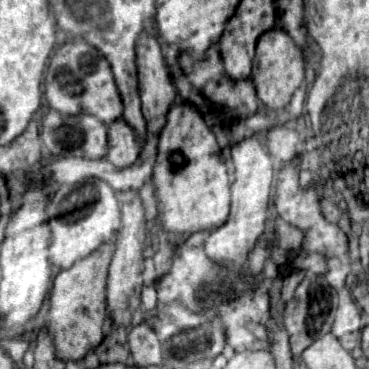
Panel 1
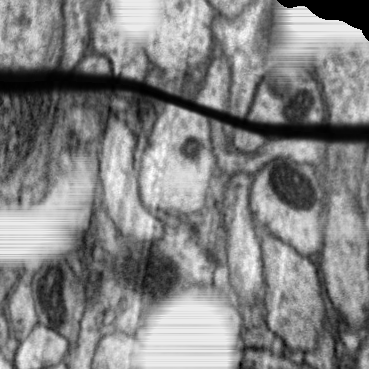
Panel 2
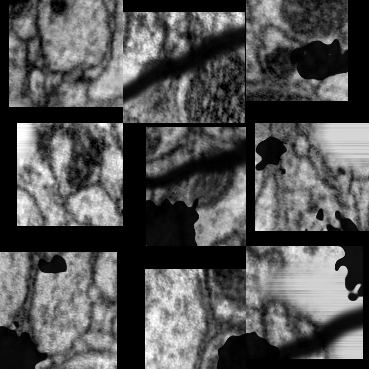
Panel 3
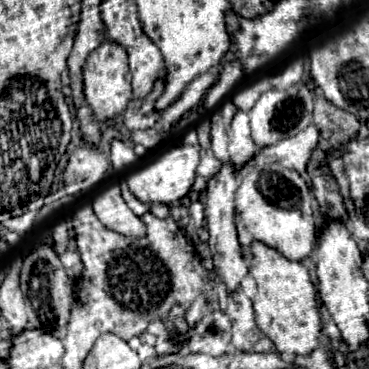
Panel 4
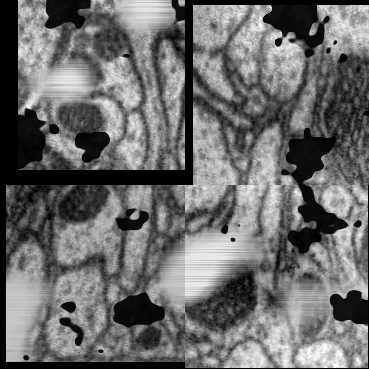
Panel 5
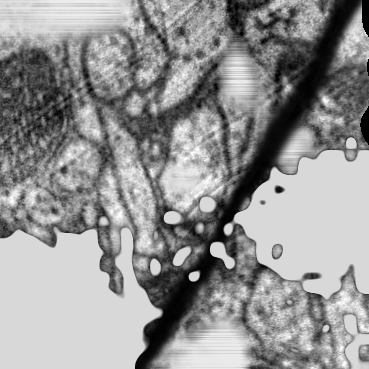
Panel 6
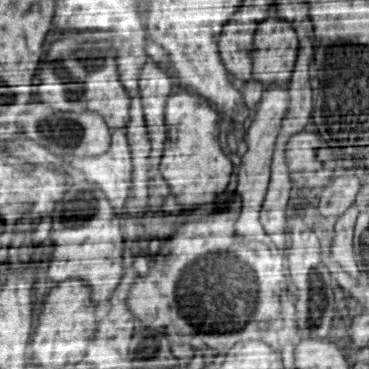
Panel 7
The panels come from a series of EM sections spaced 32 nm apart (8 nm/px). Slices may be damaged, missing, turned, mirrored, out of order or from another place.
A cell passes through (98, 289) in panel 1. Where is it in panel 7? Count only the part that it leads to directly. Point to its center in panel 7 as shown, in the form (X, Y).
(65, 326)

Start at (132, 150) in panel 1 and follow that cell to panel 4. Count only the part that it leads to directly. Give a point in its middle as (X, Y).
(242, 149)

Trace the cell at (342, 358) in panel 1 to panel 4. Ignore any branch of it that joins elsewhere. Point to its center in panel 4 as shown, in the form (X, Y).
(34, 350)

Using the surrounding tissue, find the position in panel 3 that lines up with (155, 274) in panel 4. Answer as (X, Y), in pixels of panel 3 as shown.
(296, 3)

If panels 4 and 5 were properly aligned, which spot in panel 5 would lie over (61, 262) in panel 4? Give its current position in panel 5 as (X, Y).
(291, 278)

